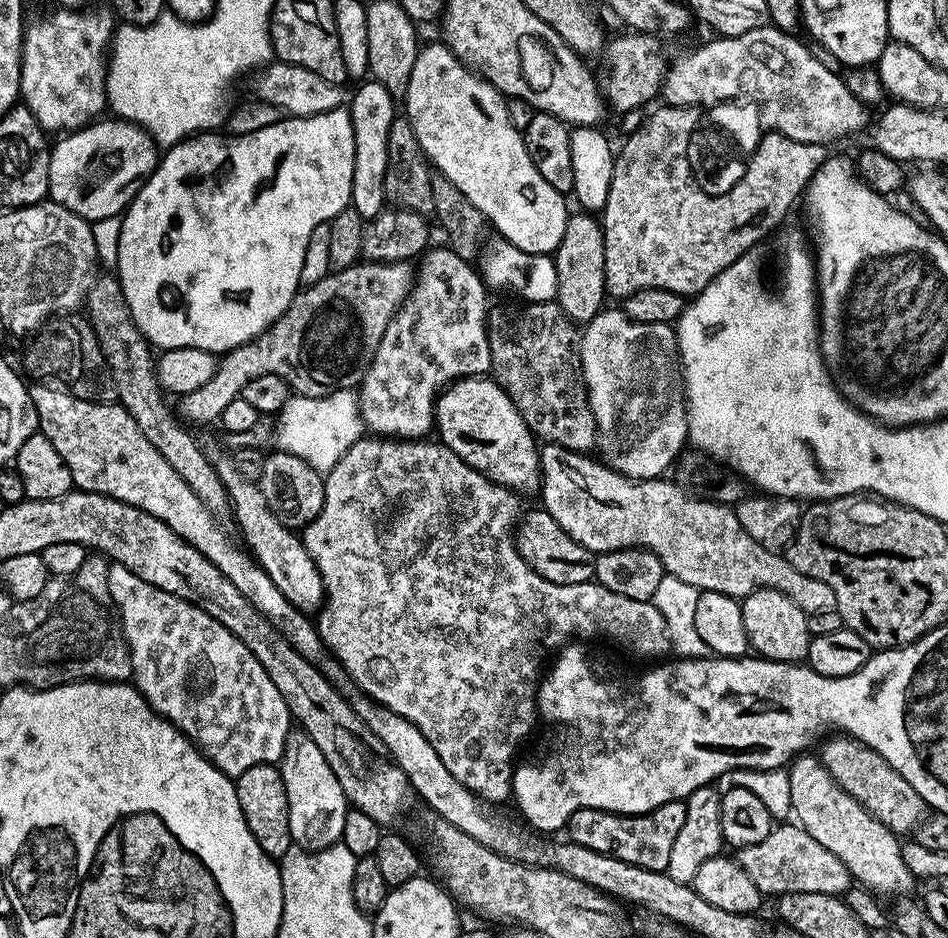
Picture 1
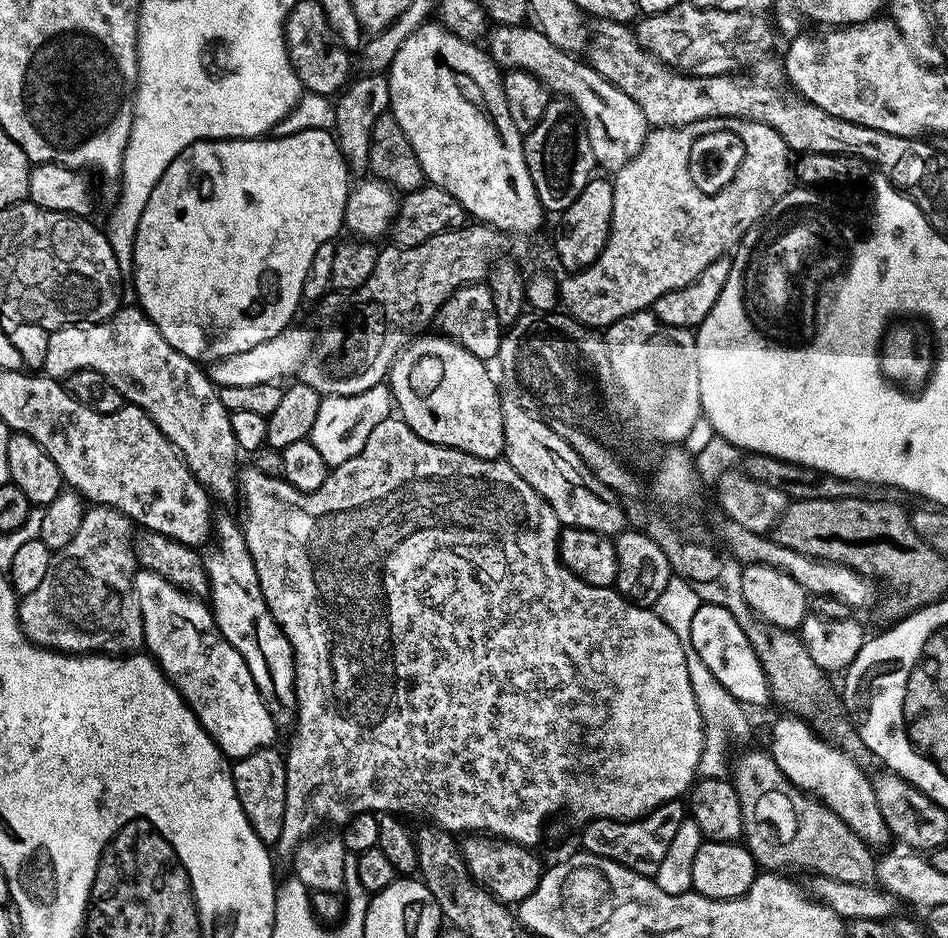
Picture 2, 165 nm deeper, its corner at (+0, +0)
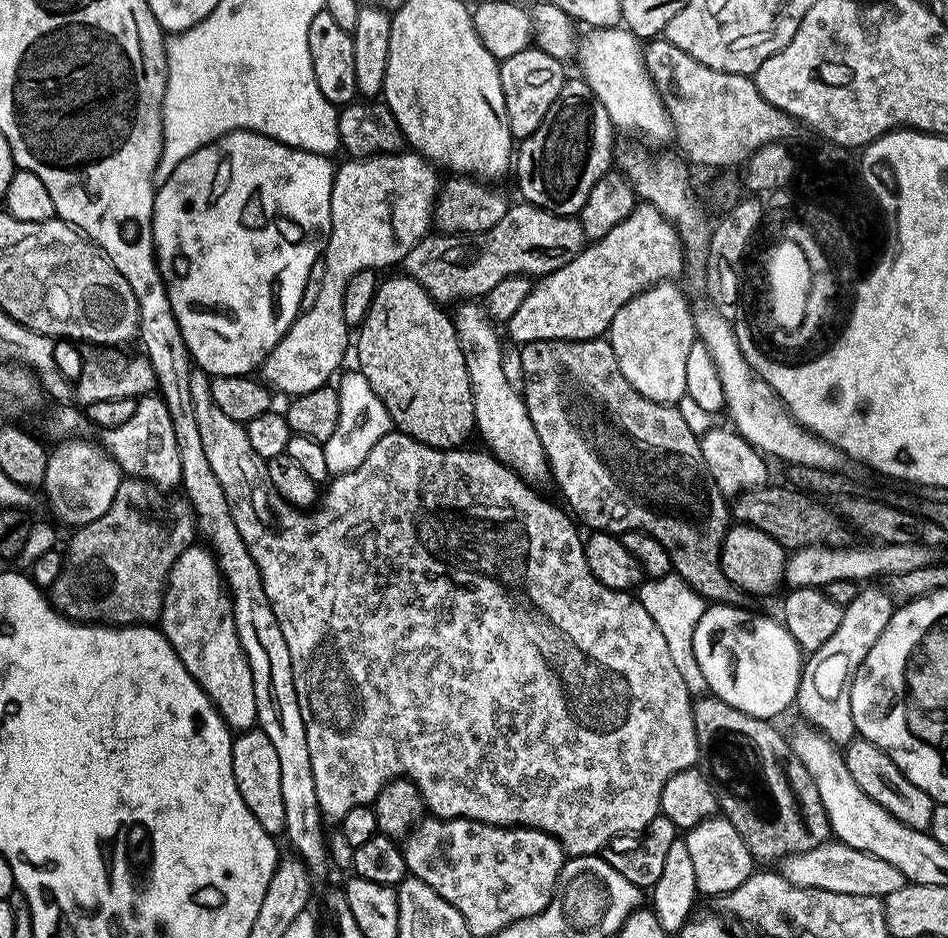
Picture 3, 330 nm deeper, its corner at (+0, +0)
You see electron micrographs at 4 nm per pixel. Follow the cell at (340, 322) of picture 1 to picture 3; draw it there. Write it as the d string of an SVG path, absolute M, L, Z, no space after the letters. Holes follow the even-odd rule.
M527 202L519 203L508 207L506 218L485 232L473 236L425 236L410 254L406 254L403 271L417 280L433 300L448 306L453 302L487 297L498 282L511 276L549 276L554 270L566 266L566 262L574 262L586 247L579 219L559 216Z

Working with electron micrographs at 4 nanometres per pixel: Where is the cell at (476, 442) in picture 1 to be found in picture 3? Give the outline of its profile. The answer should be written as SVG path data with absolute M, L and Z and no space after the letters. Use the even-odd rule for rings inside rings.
M407 274L381 279L376 286L374 302L368 318L359 325L360 337L354 340L354 356L358 371L370 382L374 394L386 406L393 425L406 435L414 437L431 448L456 450L476 432L474 398L470 390L470 374L466 374L466 358L458 346L458 334L451 315L425 290L417 280Z

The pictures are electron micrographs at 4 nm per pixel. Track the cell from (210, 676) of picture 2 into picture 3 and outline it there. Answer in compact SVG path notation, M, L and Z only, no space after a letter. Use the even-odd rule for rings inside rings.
M193 546L178 554L164 585L164 605L158 627L178 658L182 658L182 666L190 670L198 686L202 686L204 693L210 697L229 729L255 729L256 699L250 662L238 640L228 585L216 565L216 557L207 547Z

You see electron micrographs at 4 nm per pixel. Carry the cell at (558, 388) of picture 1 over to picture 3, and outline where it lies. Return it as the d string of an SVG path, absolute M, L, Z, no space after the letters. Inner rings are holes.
M607 339L539 340L538 342L530 342L523 345L520 352L522 368L525 370L525 383L522 391L524 404L528 407L530 422L534 422L534 430L538 430L538 438L542 442L542 450L548 459L548 470L551 479L553 481L556 479L556 484L560 487L561 494L564 495L565 502L563 501L563 503L570 509L571 515L585 529L588 527L588 530L613 534L626 532L645 532L650 534L658 542L662 542L666 554L670 554L672 572L681 576L699 596L704 597L705 601L712 604L747 605L749 603L747 600L750 600L749 593L742 592L739 588L736 588L734 582L730 582L730 578L726 578L726 574L720 565L720 547L724 541L724 535L728 533L730 527L729 501L718 490L714 478L710 478L710 474L706 470L706 462L702 458L700 436L697 433L692 433L692 428L688 425L687 418L679 412L681 409L670 404L659 404L642 394L638 394L638 390L634 390L634 386L630 386L630 382L626 382L626 374L622 374L622 370L618 366L618 358Z

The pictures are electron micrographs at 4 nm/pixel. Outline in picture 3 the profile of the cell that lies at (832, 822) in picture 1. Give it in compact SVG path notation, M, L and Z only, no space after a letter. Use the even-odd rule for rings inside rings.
M876 586L861 587L858 598L843 608L838 630L834 630L834 634L823 646L818 646L818 650L807 653L800 670L795 711L804 715L805 725L815 728L837 746L849 744L857 735L852 709L852 680L866 654L870 654L874 642L878 642L882 630L886 630L894 611L893 593L872 587Z

